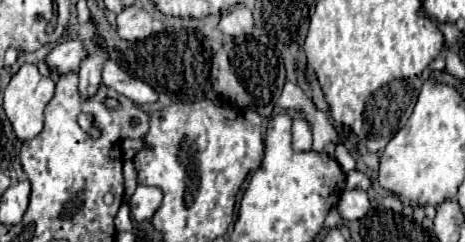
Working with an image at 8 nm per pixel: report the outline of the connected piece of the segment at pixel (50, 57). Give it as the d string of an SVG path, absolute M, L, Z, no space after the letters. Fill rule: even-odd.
M67 40L67 42L57 44L45 56L45 64L49 68L55 68L57 74L69 74L69 72L79 70L79 64L85 56L87 56L87 50L81 40Z

